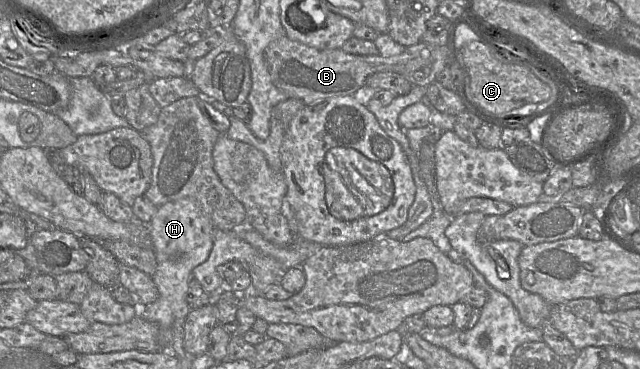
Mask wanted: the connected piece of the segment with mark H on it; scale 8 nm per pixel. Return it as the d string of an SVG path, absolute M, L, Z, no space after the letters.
M187 198L158 207L148 227L157 262L151 278L159 295L153 303L138 308L145 320L156 323L161 330L170 330L175 319L186 319L191 310L186 300L188 283L193 278L193 269L209 257L215 230L197 202Z

